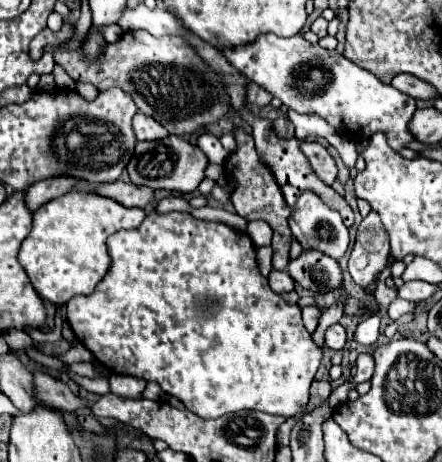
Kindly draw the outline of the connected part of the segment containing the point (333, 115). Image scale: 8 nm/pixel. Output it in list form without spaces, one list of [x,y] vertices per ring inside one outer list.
[[[263,33],[249,45],[227,45],[217,47],[217,51],[247,79],[281,99],[287,109],[319,115],[339,133],[347,131],[347,137],[353,135],[351,141],[355,143],[371,139],[375,133],[385,133],[389,147],[401,151],[407,143],[411,143],[411,139],[415,141],[409,131],[409,119],[417,111],[415,99],[381,83],[373,73],[361,69],[335,49],[329,51],[319,45],[311,45],[301,35],[283,39],[273,33]]]

